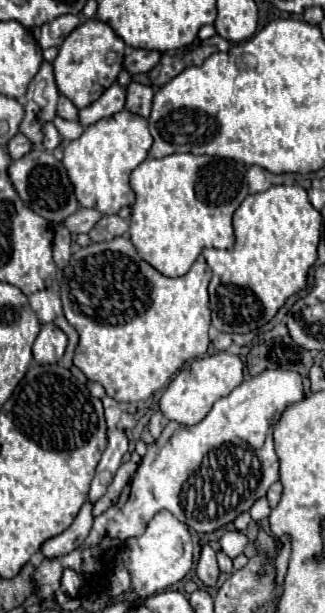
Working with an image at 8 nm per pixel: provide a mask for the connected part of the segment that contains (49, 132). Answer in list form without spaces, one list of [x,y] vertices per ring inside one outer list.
[[[46,123],[44,125],[44,147],[48,151],[54,151],[60,143],[62,143],[62,137],[60,137],[58,129],[54,127],[54,123]]]

